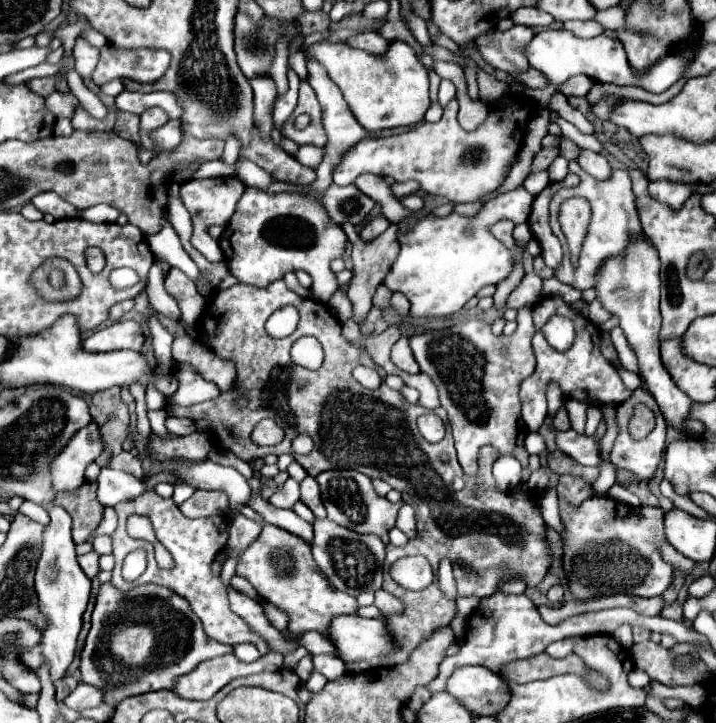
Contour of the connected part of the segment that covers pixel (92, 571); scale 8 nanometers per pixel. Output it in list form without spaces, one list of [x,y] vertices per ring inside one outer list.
[[[93,550],[89,554],[83,554],[83,556],[77,558],[77,562],[79,562],[79,566],[81,566],[81,570],[85,572],[87,578],[95,578],[97,576],[97,572],[99,572],[97,560],[99,560],[99,554],[93,552]]]

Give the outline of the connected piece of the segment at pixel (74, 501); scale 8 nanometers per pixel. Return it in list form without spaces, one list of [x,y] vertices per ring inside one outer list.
[[[85,482],[75,492],[59,492],[55,504],[63,506],[73,518],[73,540],[75,544],[87,542],[97,530],[103,518],[103,504],[97,500],[97,484]]]

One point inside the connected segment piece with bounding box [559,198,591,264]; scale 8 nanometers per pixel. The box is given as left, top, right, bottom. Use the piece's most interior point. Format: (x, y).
(574, 216)

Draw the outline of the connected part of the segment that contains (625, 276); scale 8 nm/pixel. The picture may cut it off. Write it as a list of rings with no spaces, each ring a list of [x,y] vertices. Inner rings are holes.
[[[639,238],[631,240],[625,256],[611,256],[601,264],[601,270],[595,278],[595,292],[601,306],[619,318],[619,326],[625,332],[629,344],[637,352],[637,360],[641,366],[641,378],[647,384],[647,390],[657,400],[663,416],[667,422],[671,422],[675,428],[685,430],[681,424],[689,414],[691,400],[685,392],[681,392],[675,382],[671,380],[669,372],[661,364],[659,358],[659,340],[657,332],[661,326],[661,314],[659,314],[659,256],[653,244],[649,240]]]

